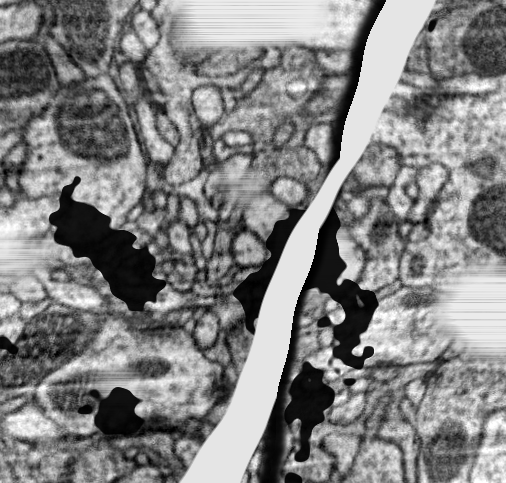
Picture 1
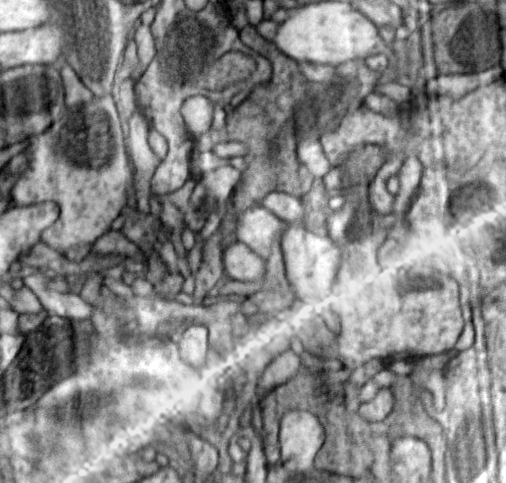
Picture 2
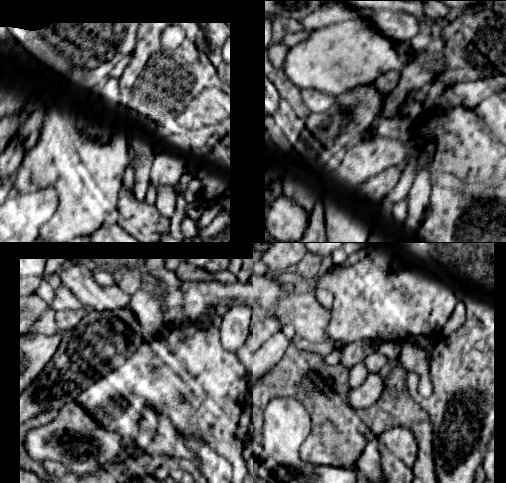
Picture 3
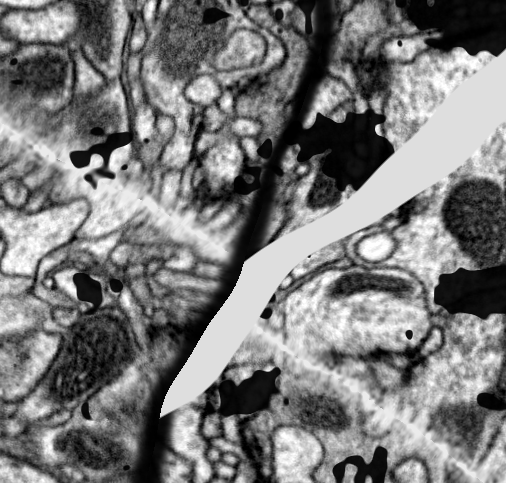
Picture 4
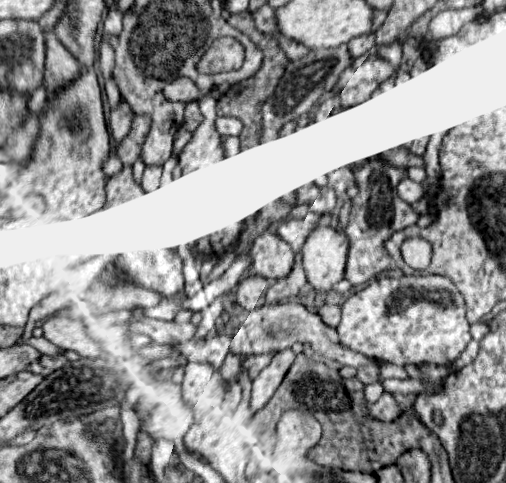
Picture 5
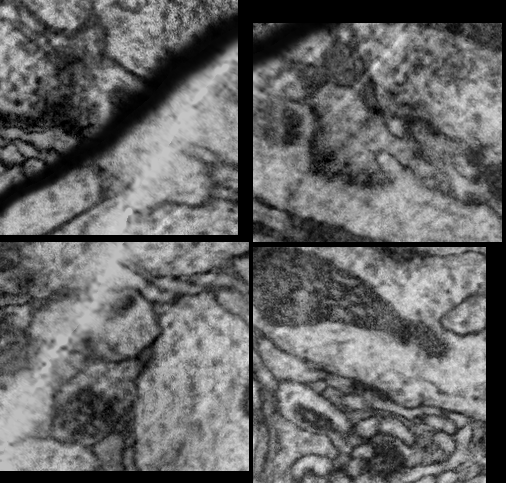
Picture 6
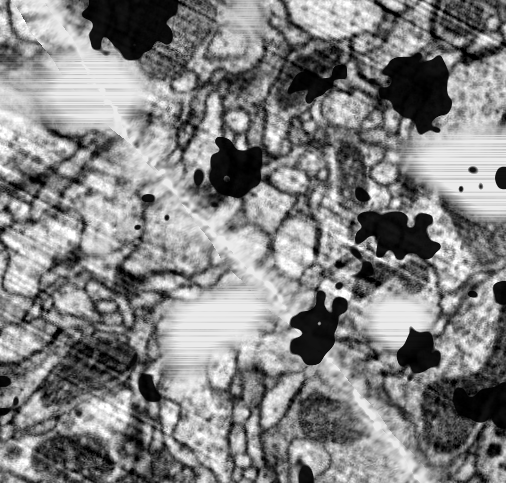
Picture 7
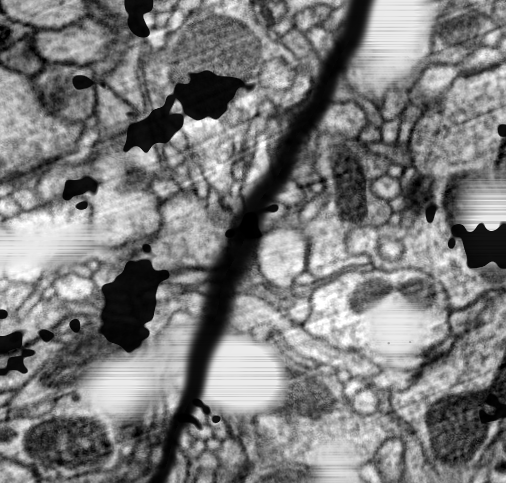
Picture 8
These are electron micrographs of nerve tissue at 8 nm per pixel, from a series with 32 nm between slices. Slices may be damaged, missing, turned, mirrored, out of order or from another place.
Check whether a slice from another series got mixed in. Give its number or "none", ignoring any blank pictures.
6

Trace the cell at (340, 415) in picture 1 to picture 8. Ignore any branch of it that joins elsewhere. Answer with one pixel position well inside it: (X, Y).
(367, 402)

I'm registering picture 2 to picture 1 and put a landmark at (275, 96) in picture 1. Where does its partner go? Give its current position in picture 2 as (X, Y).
(264, 109)

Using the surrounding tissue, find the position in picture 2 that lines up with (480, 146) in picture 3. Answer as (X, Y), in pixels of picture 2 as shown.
(466, 136)

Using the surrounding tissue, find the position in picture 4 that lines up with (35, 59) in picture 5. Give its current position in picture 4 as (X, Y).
(66, 82)

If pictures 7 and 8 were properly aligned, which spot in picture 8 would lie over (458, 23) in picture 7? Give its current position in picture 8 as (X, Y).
(458, 37)

